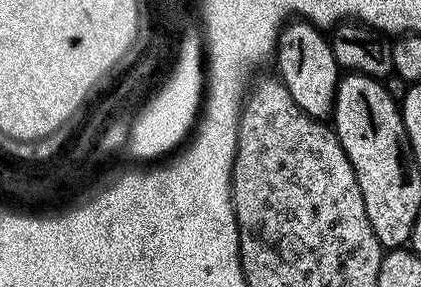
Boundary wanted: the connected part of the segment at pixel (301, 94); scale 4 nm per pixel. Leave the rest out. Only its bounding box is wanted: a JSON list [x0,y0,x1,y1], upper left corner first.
[276,19,340,119]

